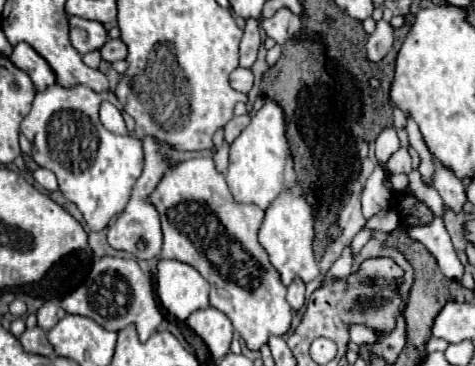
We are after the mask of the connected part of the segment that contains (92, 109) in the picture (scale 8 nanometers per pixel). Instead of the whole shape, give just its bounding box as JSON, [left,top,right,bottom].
[21,85,145,231]

